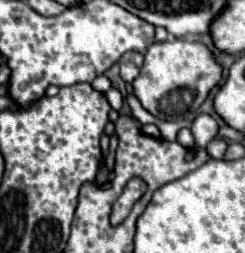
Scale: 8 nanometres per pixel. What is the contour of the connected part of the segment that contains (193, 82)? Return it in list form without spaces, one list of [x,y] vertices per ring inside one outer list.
[[[173,39],[153,43],[147,49],[141,73],[133,81],[133,93],[141,101],[141,105],[155,117],[175,119],[185,117],[183,113],[195,113],[219,81],[221,65],[213,59],[211,51],[203,43],[189,39]]]

